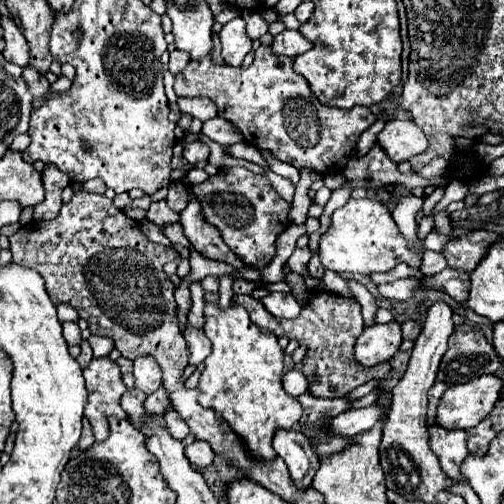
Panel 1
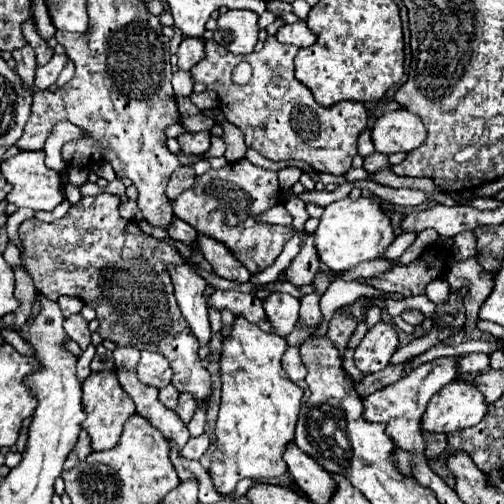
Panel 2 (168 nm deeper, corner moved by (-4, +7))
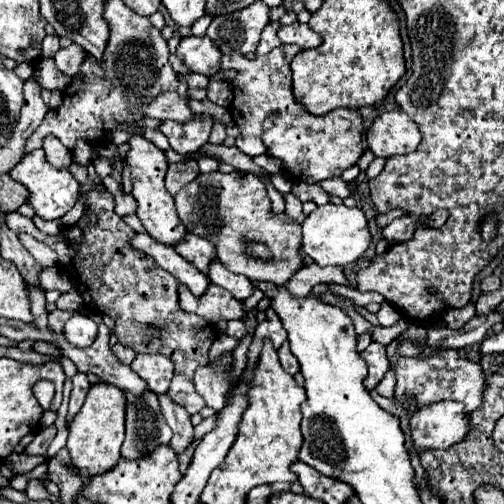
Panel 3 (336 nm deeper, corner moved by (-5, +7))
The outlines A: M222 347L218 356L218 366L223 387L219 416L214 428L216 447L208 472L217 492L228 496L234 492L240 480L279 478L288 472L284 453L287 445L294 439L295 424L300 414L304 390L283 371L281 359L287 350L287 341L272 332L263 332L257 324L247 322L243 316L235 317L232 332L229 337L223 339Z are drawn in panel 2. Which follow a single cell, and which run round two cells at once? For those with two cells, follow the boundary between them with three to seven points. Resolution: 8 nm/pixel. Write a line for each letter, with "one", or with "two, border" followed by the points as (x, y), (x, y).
A: one

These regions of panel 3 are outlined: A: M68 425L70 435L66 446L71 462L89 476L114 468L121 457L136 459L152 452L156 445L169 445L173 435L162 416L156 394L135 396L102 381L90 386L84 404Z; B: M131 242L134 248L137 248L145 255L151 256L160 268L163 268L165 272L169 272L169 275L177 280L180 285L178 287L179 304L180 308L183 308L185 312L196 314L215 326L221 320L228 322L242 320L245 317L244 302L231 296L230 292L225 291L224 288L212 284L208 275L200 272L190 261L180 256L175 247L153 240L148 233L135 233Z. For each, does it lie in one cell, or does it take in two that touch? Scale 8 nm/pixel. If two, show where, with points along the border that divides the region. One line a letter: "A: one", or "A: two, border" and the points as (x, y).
A: two, border (125, 393), (124, 438), (120, 449), (121, 456)
B: two, border (211, 283), (198, 298), (184, 286), (180, 286)

